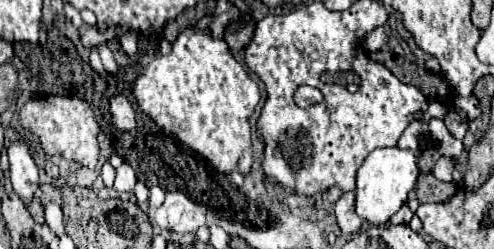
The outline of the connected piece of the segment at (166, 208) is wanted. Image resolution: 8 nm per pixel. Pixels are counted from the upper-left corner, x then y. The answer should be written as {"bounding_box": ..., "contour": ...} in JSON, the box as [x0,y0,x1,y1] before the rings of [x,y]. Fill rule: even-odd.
{"bounding_box":[155,192,207,232],"contour":[[[169,192],[165,202],[155,212],[155,222],[173,232],[197,232],[197,228],[205,222],[207,208],[183,192]]]}

